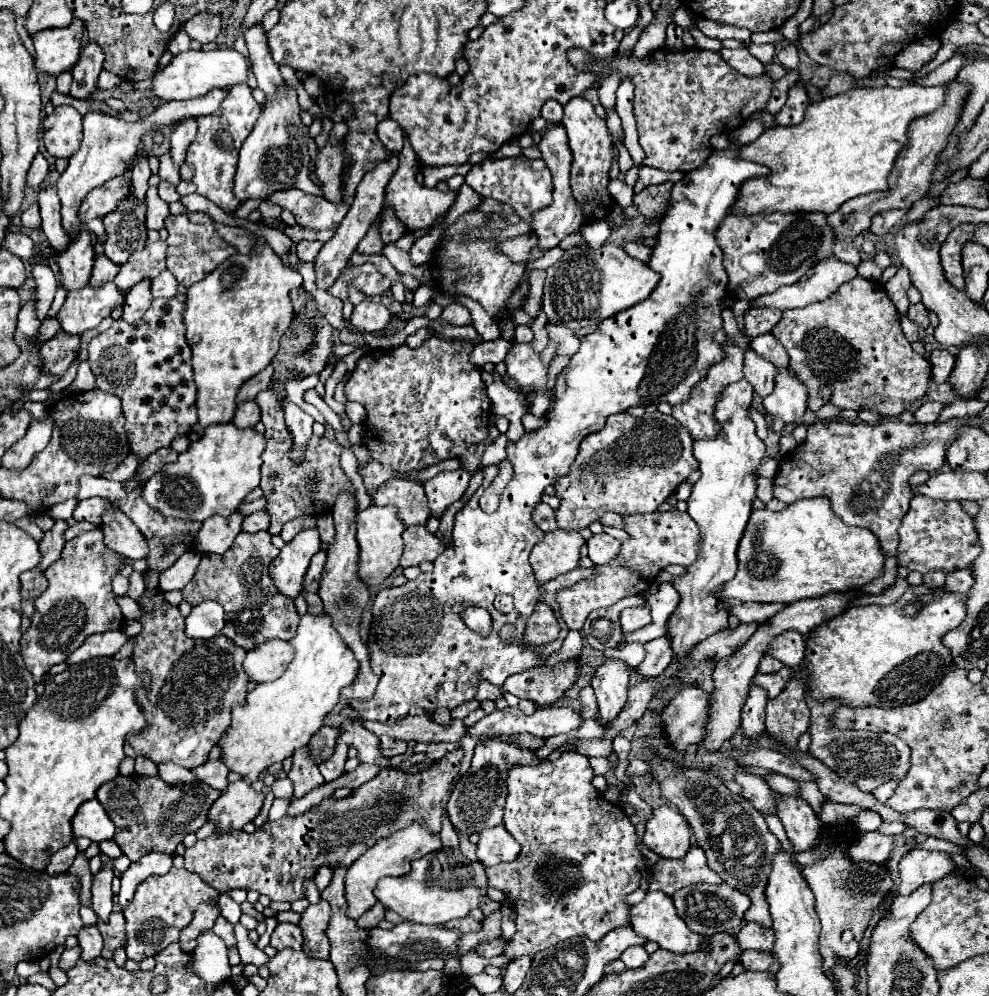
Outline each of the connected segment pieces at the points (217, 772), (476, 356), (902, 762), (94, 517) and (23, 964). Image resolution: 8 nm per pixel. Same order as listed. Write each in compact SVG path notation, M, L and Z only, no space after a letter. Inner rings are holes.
M209 760L209 762L205 762L203 766L193 768L193 774L195 774L201 782L205 782L205 784L209 784L212 788L220 791L224 791L229 784L227 778L229 772L229 769L221 760Z
M497 338L497 340L491 340L491 342L477 342L473 346L469 362L477 368L483 368L489 362L499 364L499 362L505 360L509 348L511 348L511 342L507 342L503 338Z
M805 692L805 702L811 710L811 754L821 760L825 766L829 766L833 772L837 772L841 778L849 780L851 784L857 784L863 792L873 792L877 786L889 782L889 780L901 780L909 770L909 746L897 738L895 734L887 732L841 732L829 724L829 716L839 708L839 702L821 704Z
M87 498L87 500L79 500L77 508L73 510L73 520L77 522L93 522L95 526L101 524L101 512L105 508L111 508L111 502L105 498Z
M21 961L16 966L17 975L24 979L28 979L28 977L38 972L40 972L40 966L36 962Z

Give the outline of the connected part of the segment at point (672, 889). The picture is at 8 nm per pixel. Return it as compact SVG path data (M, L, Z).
M691 846L687 856L681 860L657 860L655 864L649 866L649 872L651 872L649 892L661 890L667 896L673 896L677 890L689 884L697 884L697 882L719 884L721 882L717 872L713 872L705 864L705 854L701 852L699 846Z

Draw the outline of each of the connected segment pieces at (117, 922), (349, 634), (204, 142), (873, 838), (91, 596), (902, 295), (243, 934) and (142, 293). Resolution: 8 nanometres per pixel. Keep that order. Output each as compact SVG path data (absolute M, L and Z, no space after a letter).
M117 904L113 906L113 912L109 916L107 922L99 920L97 922L97 928L99 932L103 934L103 940L105 940L105 946L103 946L103 958L111 960L113 958L113 952L121 946L125 946L125 918L123 918L123 908Z
M341 494L333 506L333 520L335 520L335 540L329 544L327 550L327 564L325 570L321 574L321 584L319 584L319 596L323 600L325 612L331 616L335 630L339 632L341 640L349 646L349 650L353 650L357 662L359 662L359 672L357 678L353 680L353 684L345 686L341 690L341 696L345 700L357 700L357 698L371 698L375 688L377 688L377 676L369 666L369 654L367 654L367 646L363 644L363 640L359 638L359 622L361 622L361 614L363 608L369 602L369 590L367 586L359 580L357 576L357 560L359 560L359 546L355 540L355 496L353 494Z
M237 84L229 90L227 98L221 102L219 110L209 116L197 118L199 130L195 140L187 148L187 162L195 168L193 182L197 184L197 192L211 202L215 202L225 212L235 212L243 202L235 198L233 194L233 176L237 170L237 154L243 144L243 140L253 130L253 124L257 122L261 114L261 106L255 102L251 88L247 84Z
M867 832L863 834L853 846L849 846L845 856L849 856L851 862L875 862L883 864L893 848L891 836L879 834L879 832Z
M95 528L65 544L61 558L45 570L49 586L35 598L31 626L21 638L21 654L25 654L25 666L35 682L41 682L51 666L65 662L89 634L123 628L123 614L111 590L111 578L125 566L121 558L121 554L103 544L103 534Z
M899 266L897 274L895 274L887 284L885 284L885 290L887 290L891 302L895 304L895 308L897 308L897 316L899 316L899 318L907 316L907 310L909 310L907 290L909 290L909 288L911 288L909 272L907 272L903 266Z
M235 924L235 936L237 936L237 950L239 950L239 956L241 956L243 964L255 964L255 966L267 964L269 956L251 942L249 930L245 926Z
M139 282L127 292L127 298L123 304L123 320L125 322L129 322L129 324L137 322L147 312L147 308L151 306L153 298L149 292L149 284L151 282Z

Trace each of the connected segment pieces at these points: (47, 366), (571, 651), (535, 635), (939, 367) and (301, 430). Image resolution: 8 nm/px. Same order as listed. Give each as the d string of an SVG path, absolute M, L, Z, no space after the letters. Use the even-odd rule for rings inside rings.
M59 330L51 340L41 344L41 360L43 372L51 376L63 376L69 364L77 358L79 352L79 336L69 336Z
M571 630L571 632L567 634L561 650L559 650L557 654L549 656L549 660L543 662L543 664L545 664L545 666L553 666L553 664L557 664L559 660L567 660L567 658L573 658L573 656L581 656L581 648L583 648L583 642L581 642L580 632Z
M546 603L535 606L535 612L529 616L525 632L523 632L523 646L547 646L549 642L557 640L559 636L559 622L555 618L552 608Z
M933 350L931 356L929 356L929 362L931 362L933 382L937 382L937 384L947 382L949 374L951 374L951 370L955 366L955 358L947 350Z
M283 400L281 402L283 410L285 410L285 420L287 420L287 428L295 440L295 448L289 452L289 458L293 460L301 460L303 458L303 450L305 450L305 442L309 440L309 436L313 434L311 426L313 426L313 418L303 412L297 404Z

